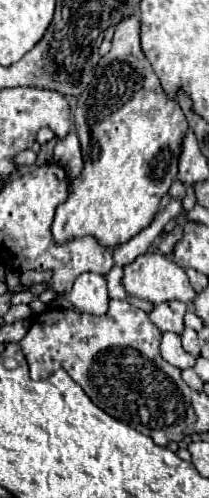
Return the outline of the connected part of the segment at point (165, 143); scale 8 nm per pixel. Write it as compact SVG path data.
M137 16L119 22L109 54L99 60L95 78L79 96L79 104L75 108L75 128L81 140L85 168L81 176L71 182L69 198L55 212L55 222L51 228L55 242L67 242L79 236L95 236L99 242L103 242L103 246L109 248L127 242L151 224L153 216L157 214L161 196L167 194L171 182L177 176L181 144L189 132L189 124L179 102L165 96L157 74L143 56L137 24Z

